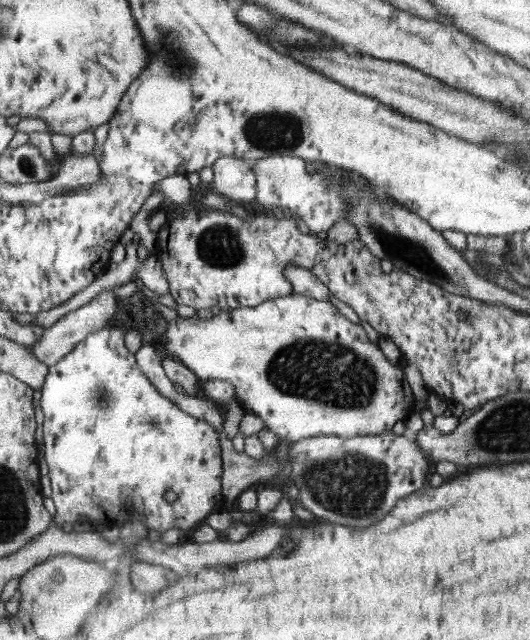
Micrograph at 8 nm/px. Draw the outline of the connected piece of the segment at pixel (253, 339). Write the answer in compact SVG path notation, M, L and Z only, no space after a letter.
M293 292L289 296L269 299L257 307L246 307L237 309L221 310L219 315L209 319L202 319L197 316L191 318L178 317L174 322L168 322L167 331L161 338L161 345L158 346L160 353L174 357L182 362L196 374L201 381L222 379L234 385L234 398L248 413L261 417L265 429L271 430L281 440L299 441L311 437L324 435L338 436L339 438L351 438L356 436L380 435L393 430L397 421L405 421L414 409L415 398L413 391L405 379L405 370L399 364L392 364L385 354L380 350L378 344L371 342L361 324L351 322L341 314L341 311L329 301L317 301L311 297Z

